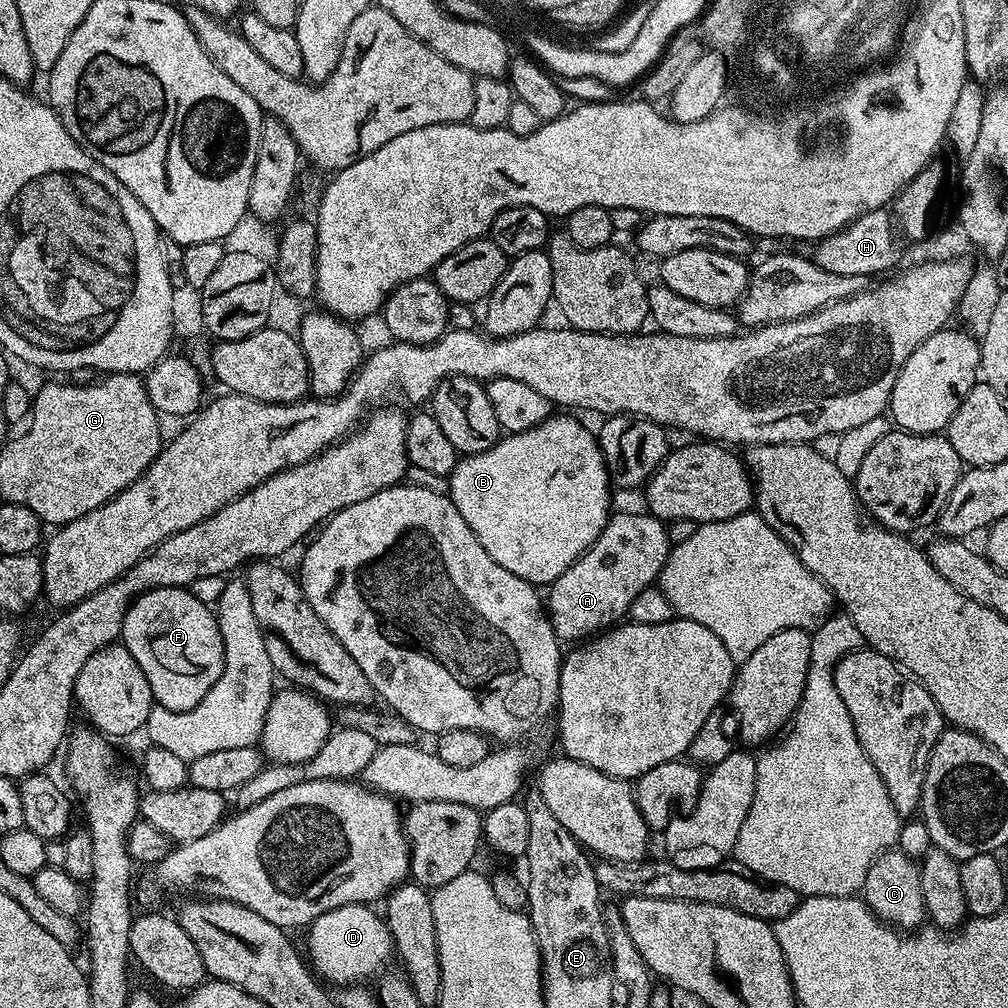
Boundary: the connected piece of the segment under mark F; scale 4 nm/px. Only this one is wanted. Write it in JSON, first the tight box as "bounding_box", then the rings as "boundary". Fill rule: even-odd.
{"bounding_box":[120,588,224,710],"boundary":[[[152,588],[137,596],[126,610],[120,635],[126,650],[134,654],[134,662],[142,666],[146,682],[150,682],[153,701],[166,710],[194,710],[194,706],[206,698],[210,686],[218,682],[224,669],[224,639],[218,630],[215,611],[209,605],[198,602],[188,588]]]}

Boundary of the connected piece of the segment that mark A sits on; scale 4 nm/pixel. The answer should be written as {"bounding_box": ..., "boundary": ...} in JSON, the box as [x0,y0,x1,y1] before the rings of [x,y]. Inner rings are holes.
{"bounding_box":[546,510,669,642],"boundary":[[[644,510],[609,515],[608,524],[598,539],[547,589],[546,611],[556,632],[556,639],[561,642],[580,642],[585,637],[597,635],[601,630],[619,625],[627,617],[630,602],[634,602],[634,598],[642,594],[642,590],[653,587],[659,581],[660,571],[668,561],[669,551],[665,521],[659,520],[657,516]]]}

